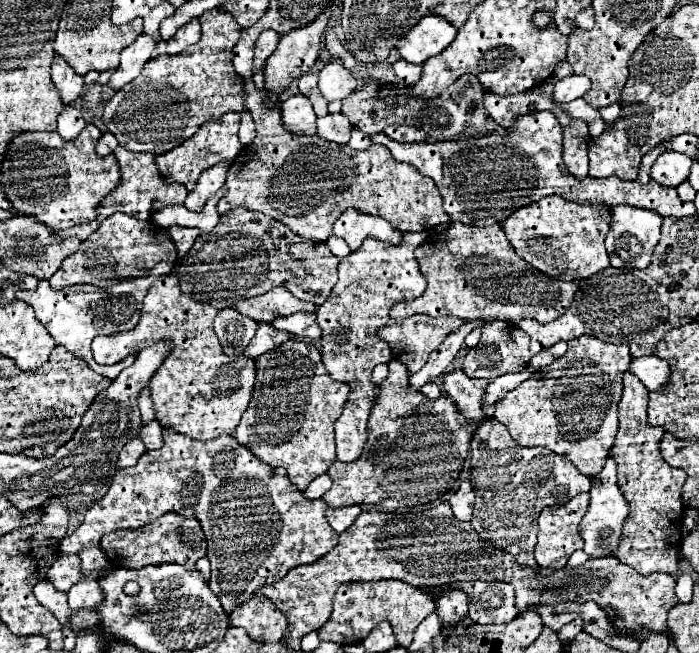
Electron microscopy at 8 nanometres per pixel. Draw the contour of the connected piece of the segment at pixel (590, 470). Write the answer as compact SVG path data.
M584 335L568 343L568 351L548 367L532 373L528 381L510 391L496 405L494 419L504 423L512 439L524 447L546 447L566 455L580 473L594 477L602 471L618 431L618 403L622 375L632 355L626 345L604 343Z

